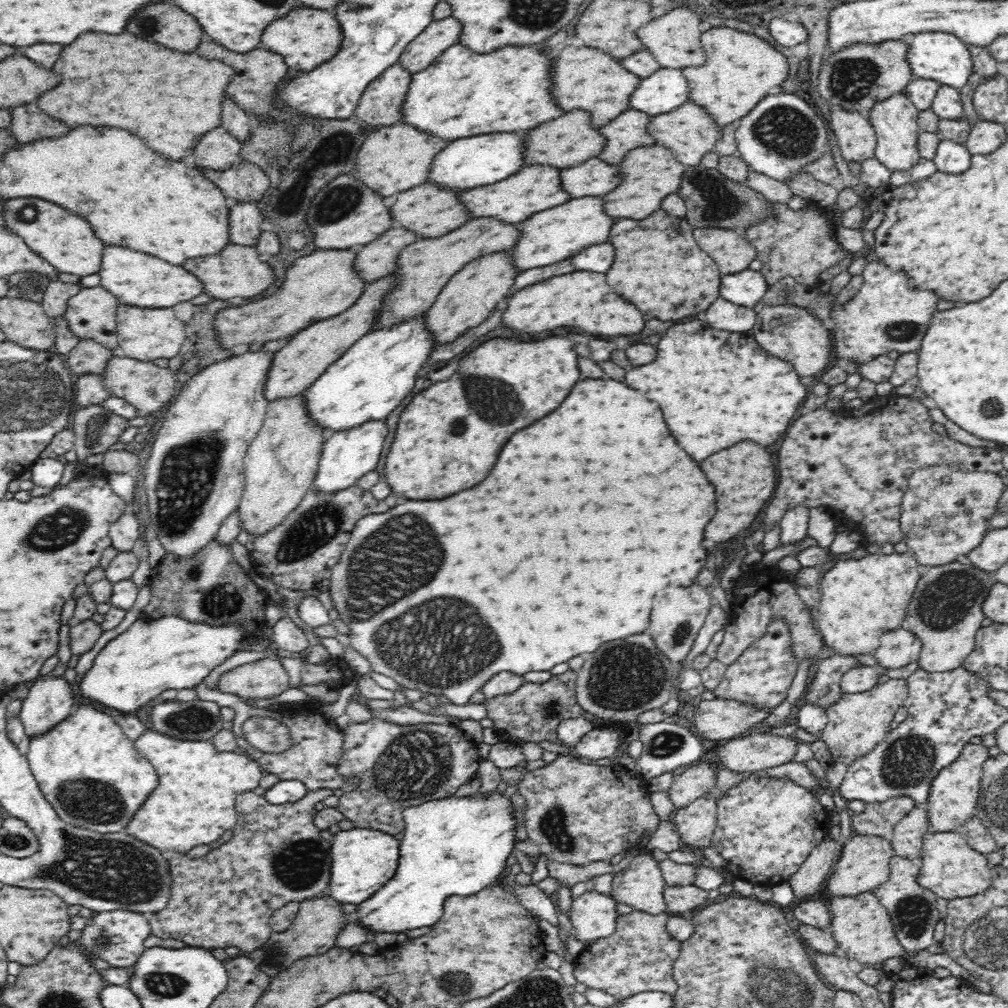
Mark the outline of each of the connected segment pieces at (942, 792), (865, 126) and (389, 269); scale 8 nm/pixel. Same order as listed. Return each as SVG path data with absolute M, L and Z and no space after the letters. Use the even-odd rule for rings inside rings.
M968 743L952 764L945 766L931 782L928 796L928 822L930 832L950 832L965 824L977 813L980 798L983 764L988 760L988 749L982 744Z
M838 110L829 122L838 138L838 146L845 160L861 162L875 156L877 136L867 115Z
M396 225L382 233L378 240L364 245L357 253L355 270L368 283L392 275L399 267L397 260L402 249L418 240L420 237L415 232Z

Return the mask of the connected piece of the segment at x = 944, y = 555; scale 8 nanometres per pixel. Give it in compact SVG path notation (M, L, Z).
M934 465L934 468L914 472L901 504L900 526L908 552L914 555L922 569L953 563L956 556L968 554L982 542L988 524L997 512L1000 494L1006 488L1006 479L990 472L959 472L959 468L947 468L946 465Z

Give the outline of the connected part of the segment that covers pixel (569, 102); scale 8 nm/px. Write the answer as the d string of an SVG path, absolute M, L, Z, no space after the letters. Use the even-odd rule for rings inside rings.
M567 46L554 58L552 64L552 94L566 113L585 111L591 114L593 126L606 126L619 114L632 110L630 95L642 80L622 66L616 59L597 48Z

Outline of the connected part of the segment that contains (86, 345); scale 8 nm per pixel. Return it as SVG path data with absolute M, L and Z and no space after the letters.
M92 339L81 341L65 356L67 367L75 375L86 372L103 374L110 357L118 354L117 349L108 348Z

